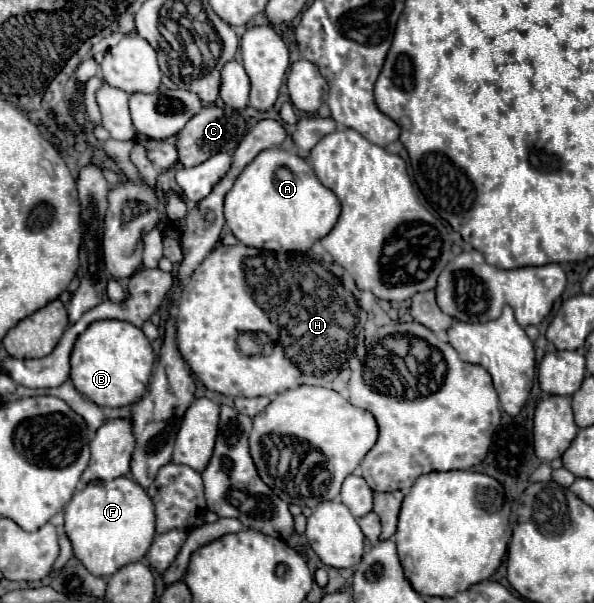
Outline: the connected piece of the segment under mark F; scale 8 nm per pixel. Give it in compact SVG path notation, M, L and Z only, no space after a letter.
M121 476L115 480L95 480L89 482L87 486L79 488L71 502L65 506L63 510L65 516L65 524L63 530L67 534L67 538L73 544L73 554L79 562L83 562L83 566L101 578L109 578L113 576L119 568L131 564L131 562L139 562L145 552L149 550L153 536L155 536L155 514L153 514L153 506L151 506L151 498L147 498L147 492L131 478Z

